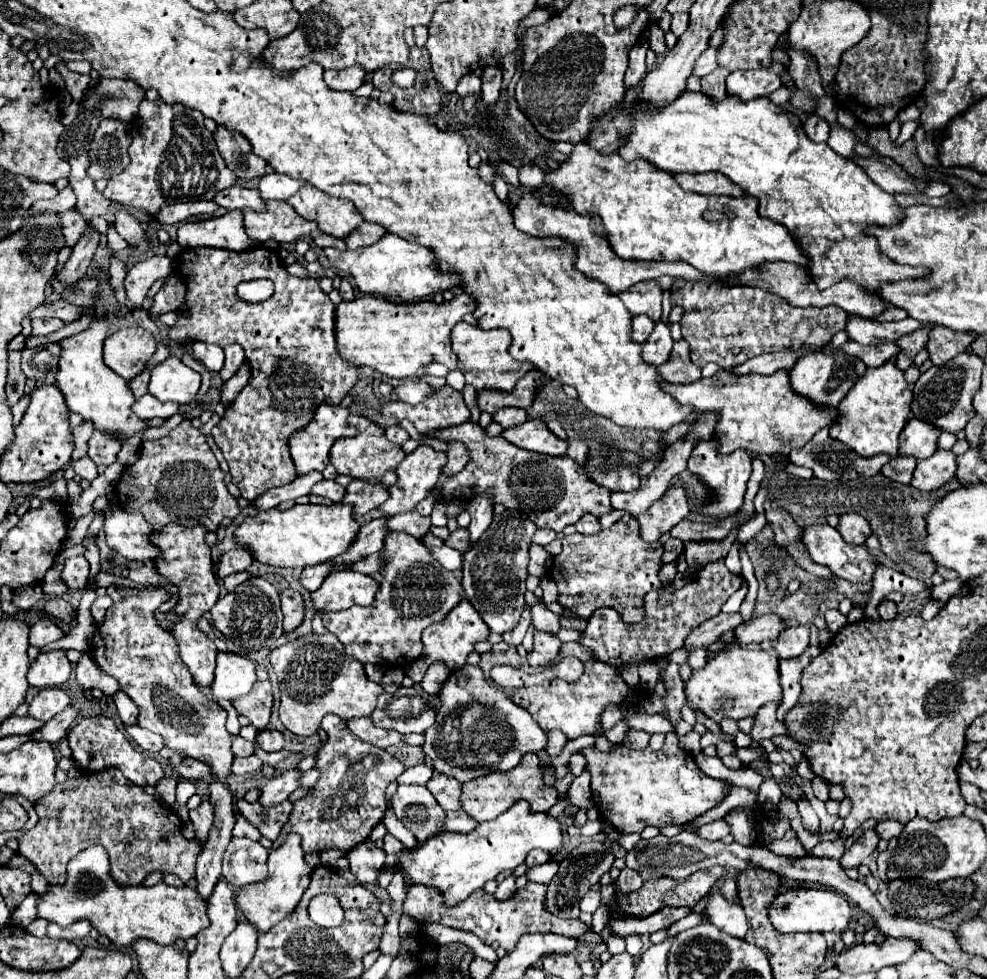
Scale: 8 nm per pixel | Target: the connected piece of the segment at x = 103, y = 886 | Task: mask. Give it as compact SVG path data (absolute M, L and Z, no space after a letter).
M91 846L79 852L67 866L67 882L63 886L49 886L41 896L37 908L39 918L69 926L75 920L87 918L93 928L105 934L117 946L129 946L139 938L155 940L169 946L175 940L189 940L199 930L209 926L207 900L197 896L191 886L169 886L159 882L155 886L117 886L109 876L109 854L101 846Z

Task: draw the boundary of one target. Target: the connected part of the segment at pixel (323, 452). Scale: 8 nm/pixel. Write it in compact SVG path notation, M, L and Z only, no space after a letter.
M321 404L315 412L313 422L289 438L289 450L291 450L293 462L295 462L297 474L307 474L311 470L323 472L323 468L329 464L329 448L335 444L335 440L339 440L343 436L355 436L355 432L357 432L357 428L349 426L347 418L349 418L349 408L343 408L339 404Z

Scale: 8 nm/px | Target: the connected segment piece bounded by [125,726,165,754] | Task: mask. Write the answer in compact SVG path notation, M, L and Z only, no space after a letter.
M125 726L125 730L133 738L133 742L139 744L149 754L159 754L165 748L165 740L161 740L161 736L149 732L149 730L143 730L139 726Z

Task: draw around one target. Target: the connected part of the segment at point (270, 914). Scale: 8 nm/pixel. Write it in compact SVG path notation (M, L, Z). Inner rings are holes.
M289 832L285 836L285 842L279 848L273 848L269 852L269 876L261 884L253 884L249 888L239 888L237 890L237 906L243 912L243 916L253 922L259 932L269 930L273 924L277 924L281 918L285 918L301 900L305 888L309 886L311 878L311 868L305 862L305 852L301 848L301 836Z

